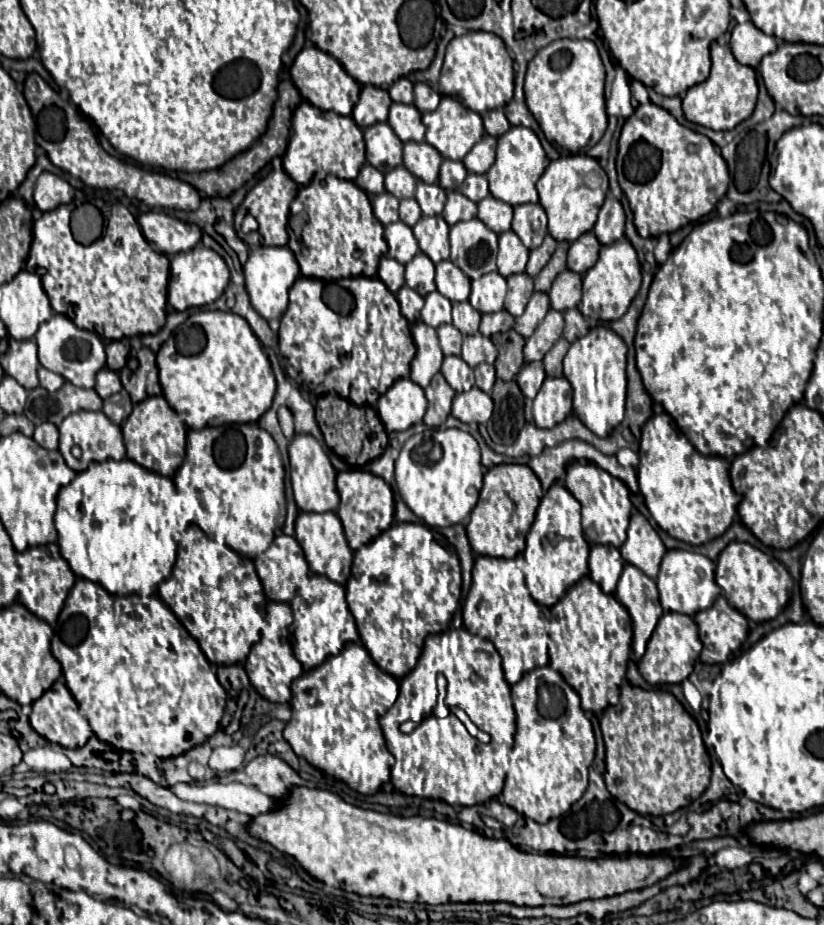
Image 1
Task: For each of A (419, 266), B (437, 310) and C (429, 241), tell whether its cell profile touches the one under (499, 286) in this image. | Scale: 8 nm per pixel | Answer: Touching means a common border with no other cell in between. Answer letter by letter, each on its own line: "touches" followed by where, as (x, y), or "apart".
A: apart
B: apart
C: apart

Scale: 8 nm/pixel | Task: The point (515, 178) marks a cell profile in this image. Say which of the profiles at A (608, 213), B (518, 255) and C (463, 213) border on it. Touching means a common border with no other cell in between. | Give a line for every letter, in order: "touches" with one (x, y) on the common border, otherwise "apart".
A: apart
B: apart
C: apart

